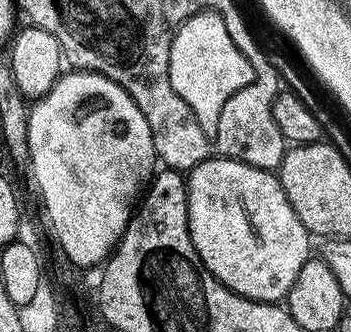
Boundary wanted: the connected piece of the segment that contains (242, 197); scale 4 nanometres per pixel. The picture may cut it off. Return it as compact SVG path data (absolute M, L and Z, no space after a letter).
M215 157L211 161L202 161L194 169L186 174L187 178L187 214L189 215L189 231L193 239L193 247L199 253L200 259L203 260L203 266L222 283L226 289L232 289L234 293L239 293L243 297L248 297L251 301L266 301L268 303L279 303L284 300L293 287L293 279L297 279L297 274L301 272L301 267L312 256L311 241L312 234L308 233L307 228L297 219L297 211L289 203L285 191L281 187L278 176L272 170L258 169L252 165L247 165L244 161L234 161L228 157Z

